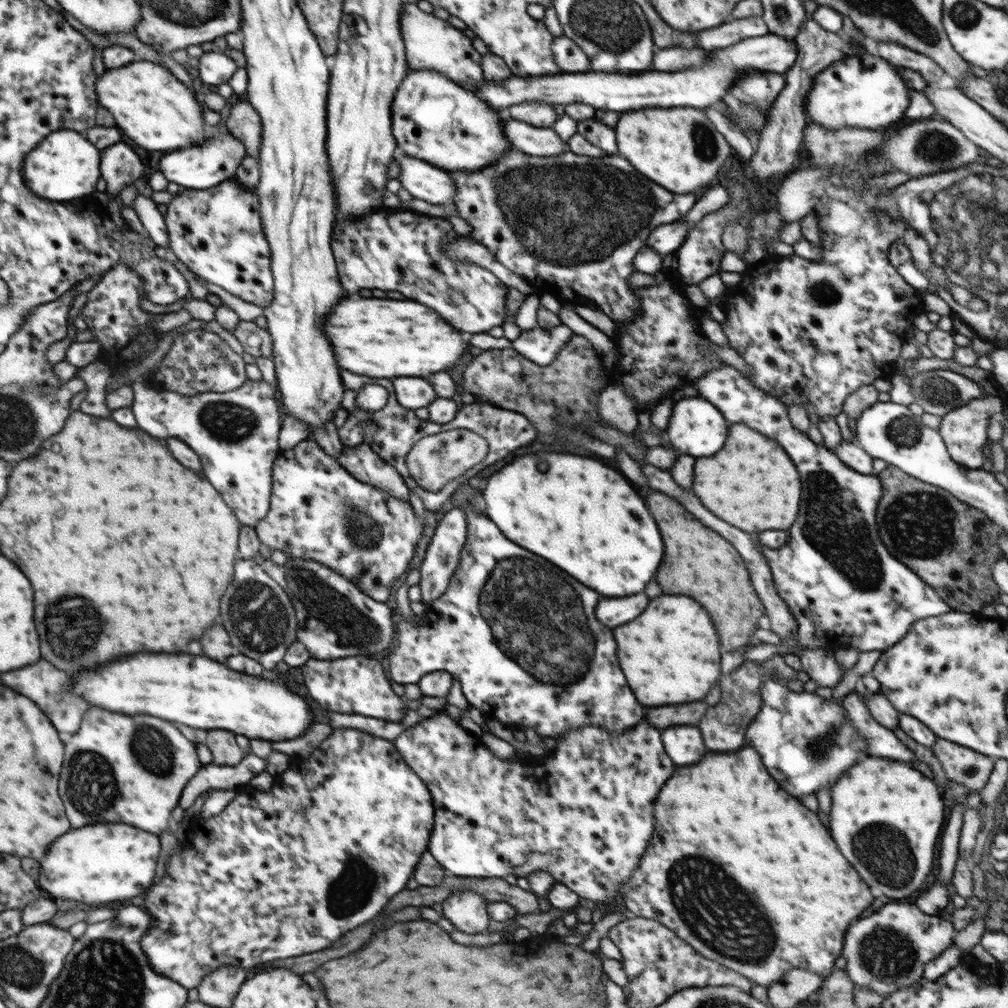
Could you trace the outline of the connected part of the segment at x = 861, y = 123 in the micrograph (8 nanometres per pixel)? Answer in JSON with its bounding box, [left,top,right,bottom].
[804,54,910,130]

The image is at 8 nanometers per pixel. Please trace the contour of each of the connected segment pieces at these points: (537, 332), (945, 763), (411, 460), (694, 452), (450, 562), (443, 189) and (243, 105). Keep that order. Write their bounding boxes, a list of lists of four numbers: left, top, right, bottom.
[[511,325,572,366],[931,737,994,791],[406,429,489,492],[665,396,728,458],[418,507,467,605],[394,153,456,205],[225,100,262,161]]

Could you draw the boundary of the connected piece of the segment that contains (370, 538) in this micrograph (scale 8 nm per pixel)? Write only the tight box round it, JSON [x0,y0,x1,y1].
[255,439,424,603]

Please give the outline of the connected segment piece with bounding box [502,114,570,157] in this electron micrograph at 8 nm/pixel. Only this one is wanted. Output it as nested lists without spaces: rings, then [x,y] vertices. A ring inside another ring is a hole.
[[[504,114],[502,129],[512,148],[530,156],[560,156],[570,151],[553,127],[538,128]]]

